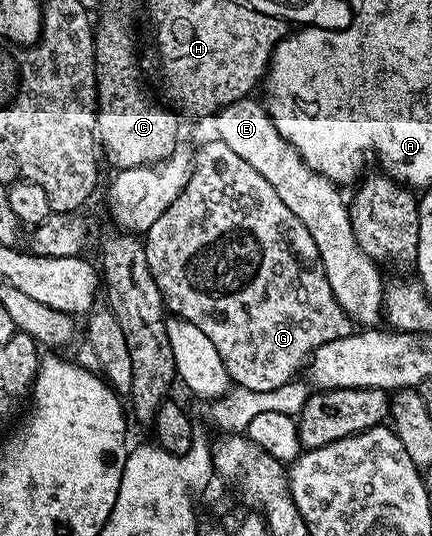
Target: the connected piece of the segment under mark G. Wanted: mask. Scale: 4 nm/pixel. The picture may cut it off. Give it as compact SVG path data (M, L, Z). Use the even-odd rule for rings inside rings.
M211 138L208 144L200 146L199 153L194 153L193 171L185 190L175 199L173 206L169 206L169 210L165 210L165 214L161 214L157 222L153 222L153 226L145 234L145 247L149 270L163 296L166 311L172 317L189 321L209 337L209 342L217 346L217 354L221 354L227 373L236 385L255 391L277 390L279 386L294 381L300 375L298 372L310 361L311 355L321 346L337 338L352 335L353 321L345 314L345 310L341 310L337 298L333 298L333 290L329 290L329 278L325 278L323 263L317 254L317 245L313 243L309 230L305 230L301 218L297 218L297 214L293 214L293 210L289 210L289 206L281 202L277 190L273 190L273 186L269 186L269 182L265 182L265 178L261 178L261 174L257 174L257 170L253 170L249 162L245 162L245 158L233 154L233 150L229 150L229 146L225 146L225 142L218 138Z

